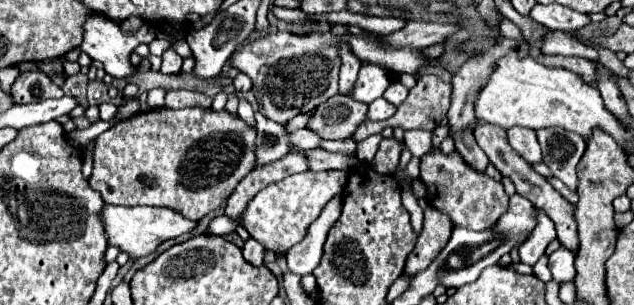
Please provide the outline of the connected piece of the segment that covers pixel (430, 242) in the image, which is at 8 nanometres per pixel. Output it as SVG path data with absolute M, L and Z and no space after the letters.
M429 207L425 209L425 221L423 231L417 239L415 249L407 257L407 269L403 275L411 281L417 273L425 271L439 255L439 251L445 247L445 241L449 241L449 233L453 231L453 223L449 217L445 217L441 211Z

